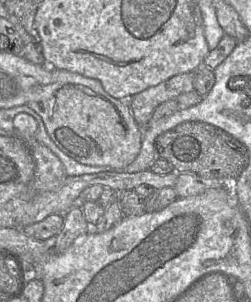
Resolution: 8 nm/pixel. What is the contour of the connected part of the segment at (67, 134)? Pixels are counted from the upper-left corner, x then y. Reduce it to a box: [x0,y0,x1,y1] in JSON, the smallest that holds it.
[26,69,144,169]

